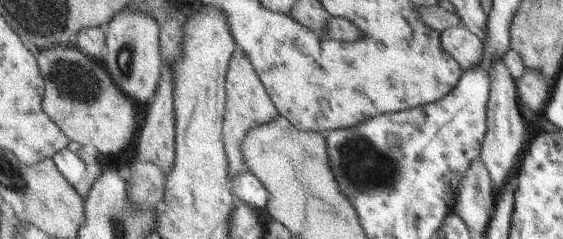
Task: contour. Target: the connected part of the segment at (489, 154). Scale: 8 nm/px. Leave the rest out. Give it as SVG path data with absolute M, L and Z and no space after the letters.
M500 58L490 69L489 78L492 81L492 91L488 101L488 131L485 133L485 141L482 144L480 155L486 169L489 171L494 195L498 195L503 188L504 181L516 173L520 167L520 159L528 147L524 121L518 111L518 95L516 95L516 83L512 79L510 69L505 61Z

